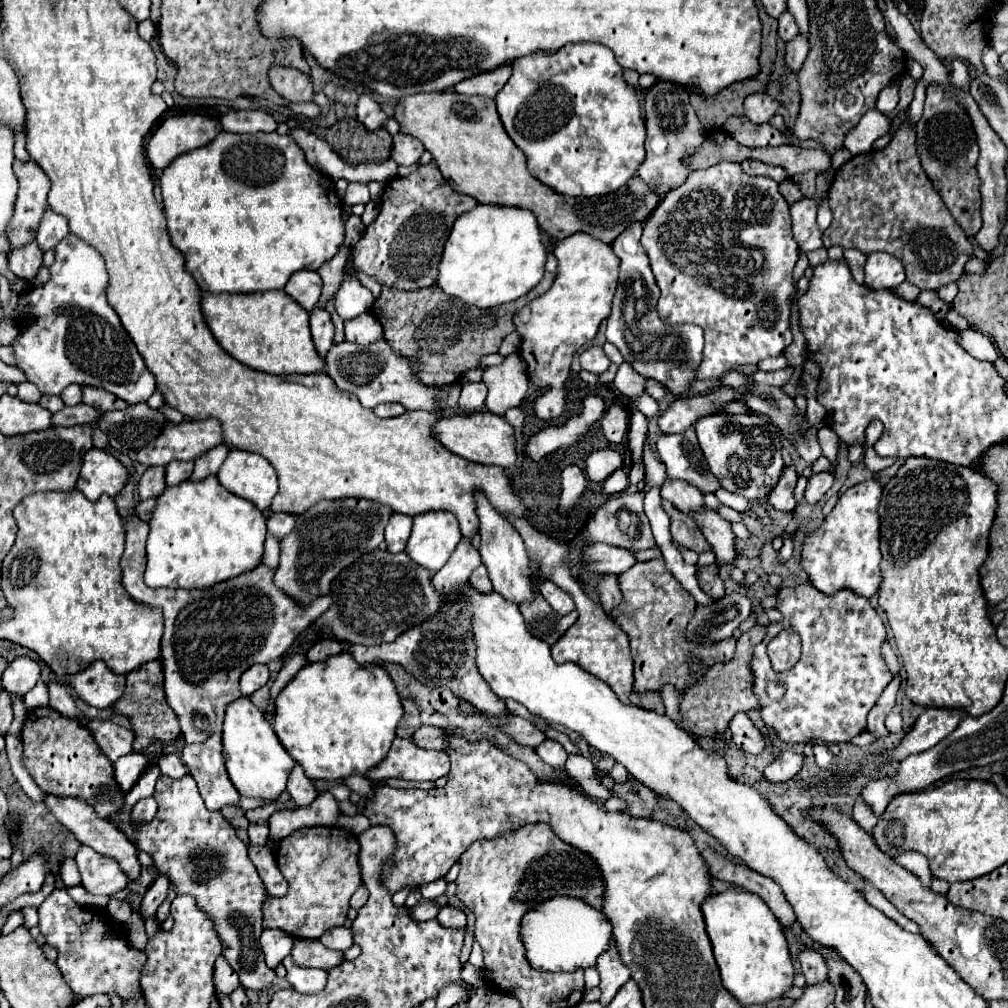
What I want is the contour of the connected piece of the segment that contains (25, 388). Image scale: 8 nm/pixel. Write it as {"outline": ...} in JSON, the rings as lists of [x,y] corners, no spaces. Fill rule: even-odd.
{"outline":[[[24,381],[18,385],[18,397],[26,403],[38,403],[42,393],[40,393],[40,389],[36,389],[36,385],[32,385],[30,381]]]}

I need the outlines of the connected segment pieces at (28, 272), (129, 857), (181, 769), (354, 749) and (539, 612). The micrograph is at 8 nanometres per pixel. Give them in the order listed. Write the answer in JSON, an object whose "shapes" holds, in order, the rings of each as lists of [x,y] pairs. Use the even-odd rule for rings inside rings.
{"shapes":[[[[36,241],[28,243],[26,247],[20,247],[20,249],[14,249],[12,255],[8,257],[8,263],[10,263],[10,271],[20,277],[20,279],[26,279],[26,281],[32,281],[36,275],[38,275],[38,269],[42,267],[42,251],[40,247],[36,245]]],[[[48,795],[46,805],[48,805],[48,809],[56,815],[56,819],[76,835],[76,839],[78,839],[80,843],[92,847],[94,851],[98,851],[98,853],[102,853],[102,855],[114,857],[114,859],[120,863],[120,867],[124,869],[124,873],[126,873],[132,881],[138,879],[138,875],[140,875],[140,863],[138,863],[138,859],[136,859],[136,847],[126,839],[126,835],[124,835],[116,825],[112,825],[112,823],[106,821],[106,819],[100,819],[100,817],[94,813],[94,809],[90,809],[90,807],[88,807],[84,801],[80,801],[80,799]]],[[[162,753],[158,759],[158,767],[164,775],[168,775],[172,779],[180,779],[188,773],[186,765],[180,761],[180,757],[176,753]]],[[[338,653],[326,661],[304,665],[288,687],[282,689],[276,697],[274,733],[310,779],[344,781],[350,775],[366,775],[386,757],[400,717],[402,703],[390,675],[380,665],[358,665],[348,653]]],[[[536,597],[536,601],[532,603],[524,603],[520,605],[520,613],[526,619],[528,629],[542,641],[546,641],[548,645],[554,645],[564,633],[566,629],[570,629],[570,625],[578,619],[576,611],[568,613],[568,615],[558,615],[546,601],[544,597]]]]}

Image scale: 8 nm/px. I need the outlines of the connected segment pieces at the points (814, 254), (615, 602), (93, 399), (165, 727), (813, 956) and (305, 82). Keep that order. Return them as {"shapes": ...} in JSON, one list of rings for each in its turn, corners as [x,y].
{"shapes":[[[[816,249],[816,251],[808,251],[806,253],[808,257],[808,263],[810,263],[810,269],[814,269],[816,265],[824,265],[824,261],[828,261],[828,255],[826,255],[826,249]]],[[[604,575],[602,581],[598,583],[598,591],[600,591],[602,607],[604,607],[606,615],[612,617],[612,613],[620,607],[620,601],[622,601],[622,593],[620,593],[616,575]]],[[[82,387],[82,401],[86,405],[98,407],[102,411],[112,411],[112,409],[128,407],[126,401],[120,401],[118,397],[112,397],[112,393],[108,393],[104,389],[92,389],[92,387]]],[[[150,661],[150,663],[140,665],[138,669],[130,671],[126,675],[124,697],[120,697],[120,701],[114,703],[112,709],[116,713],[126,715],[132,721],[132,731],[136,735],[134,751],[144,749],[144,747],[148,747],[154,741],[170,741],[170,739],[174,739],[180,733],[178,719],[176,719],[174,711],[170,709],[170,705],[166,703],[166,697],[164,697],[162,665],[160,665],[160,661]]],[[[806,949],[800,953],[800,963],[802,963],[802,973],[806,977],[806,985],[818,985],[820,981],[828,979],[828,967],[826,961],[820,957],[820,953]]],[[[274,65],[270,69],[270,81],[276,93],[286,97],[292,103],[304,103],[312,101],[312,81],[308,75],[290,69],[290,67],[280,67]]]]}

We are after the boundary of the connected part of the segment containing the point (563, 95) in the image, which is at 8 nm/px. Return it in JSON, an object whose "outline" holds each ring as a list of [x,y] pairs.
{"outline":[[[596,43],[564,45],[554,53],[532,53],[512,63],[512,77],[496,95],[500,119],[510,139],[528,159],[528,171],[558,193],[572,197],[596,197],[626,185],[642,165],[644,119],[636,89],[624,81],[612,51]]]}

